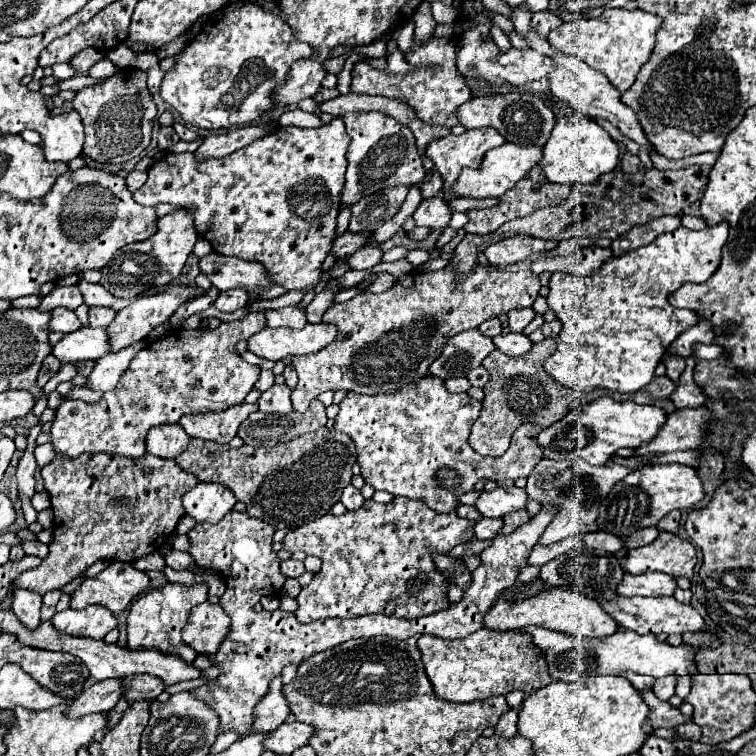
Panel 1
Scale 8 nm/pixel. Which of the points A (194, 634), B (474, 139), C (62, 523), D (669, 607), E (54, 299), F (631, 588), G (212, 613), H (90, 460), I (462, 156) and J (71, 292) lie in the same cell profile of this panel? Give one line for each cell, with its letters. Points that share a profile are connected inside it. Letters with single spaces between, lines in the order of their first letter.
A G
B I
C H
D
E J
F

